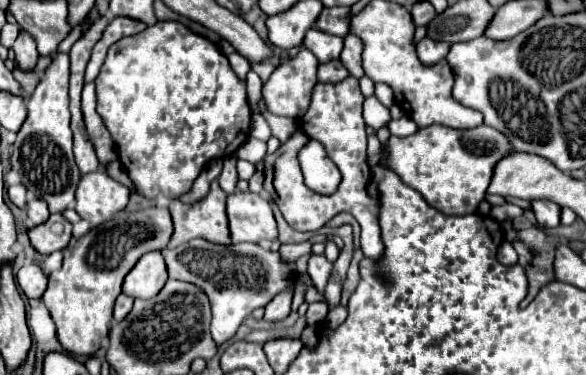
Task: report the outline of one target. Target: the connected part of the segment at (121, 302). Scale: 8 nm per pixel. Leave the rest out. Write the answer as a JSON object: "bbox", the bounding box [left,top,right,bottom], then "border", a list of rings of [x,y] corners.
{"bbox":[115,294,133,322],"border":[[[121,294],[121,296],[117,298],[117,302],[115,302],[115,320],[121,322],[121,320],[129,314],[131,308],[133,308],[133,298]]]}

